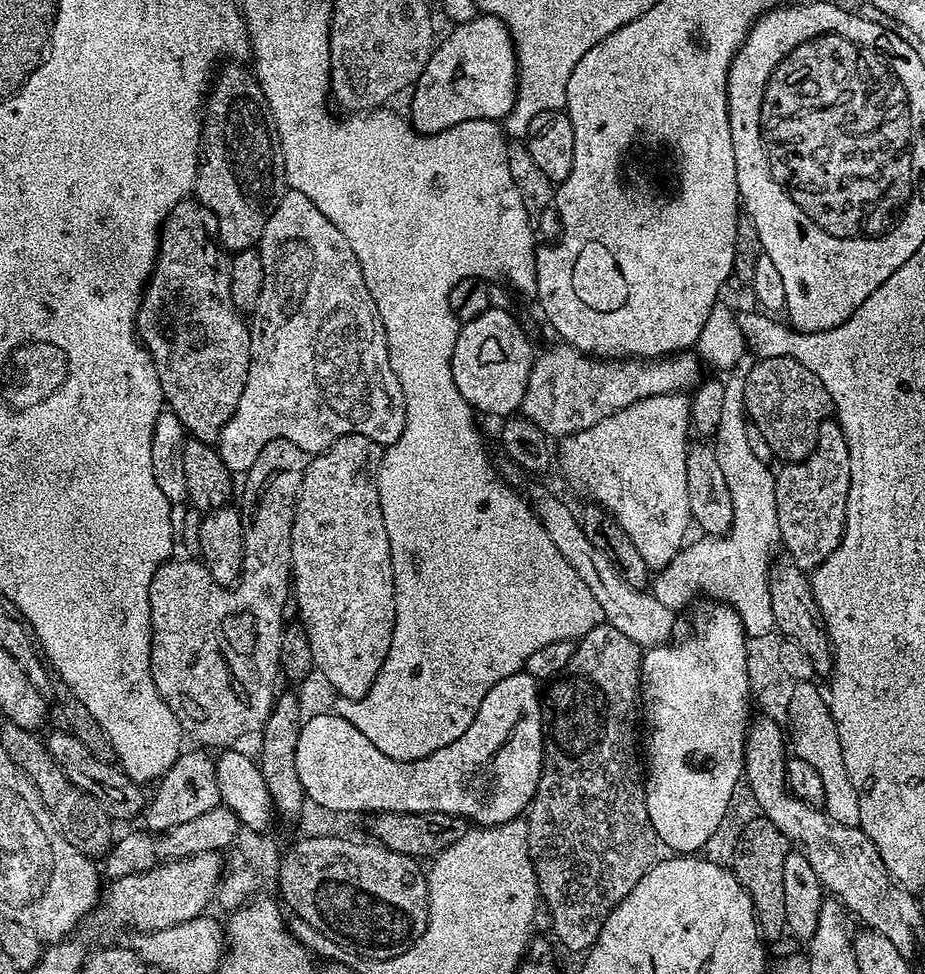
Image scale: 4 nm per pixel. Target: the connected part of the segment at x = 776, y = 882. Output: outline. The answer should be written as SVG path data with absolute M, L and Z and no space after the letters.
M759 814L746 822L737 836L730 863L736 880L748 891L756 924L765 941L772 942L786 932L786 894L782 894L782 862L786 851L786 839L767 817Z

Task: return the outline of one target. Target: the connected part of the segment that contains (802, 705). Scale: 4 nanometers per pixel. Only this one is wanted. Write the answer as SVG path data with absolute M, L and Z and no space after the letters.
M797 681L792 692L787 719L792 719L792 736L790 732L790 748L795 759L810 762L818 775L822 777L824 802L822 811L836 823L843 826L860 827L858 814L858 794L854 790L854 782L850 782L850 774L846 774L846 762L842 758L842 742L838 742L838 730L832 717L829 701L814 686L813 681Z

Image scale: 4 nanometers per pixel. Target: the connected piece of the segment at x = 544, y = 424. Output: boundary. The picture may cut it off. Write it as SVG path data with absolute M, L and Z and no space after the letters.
M557 343L557 348L548 348L532 361L530 378L526 382L526 394L522 398L519 411L534 426L538 426L549 438L573 436L576 432L610 418L618 410L639 400L654 398L662 394L688 394L701 383L700 364L702 360L695 351L673 352L670 356L655 358L597 358L587 352L580 352L566 343Z

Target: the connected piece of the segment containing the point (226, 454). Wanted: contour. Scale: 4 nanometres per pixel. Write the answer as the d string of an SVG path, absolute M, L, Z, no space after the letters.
M285 191L258 245L262 258L262 294L250 316L250 370L242 398L218 441L220 458L232 474L243 474L254 466L254 458L266 442L286 438L305 454L323 452L343 436L362 434L374 442L390 445L400 437L406 422L402 382L390 366L386 330L378 306L367 290L362 266L342 230L306 198L306 194Z

